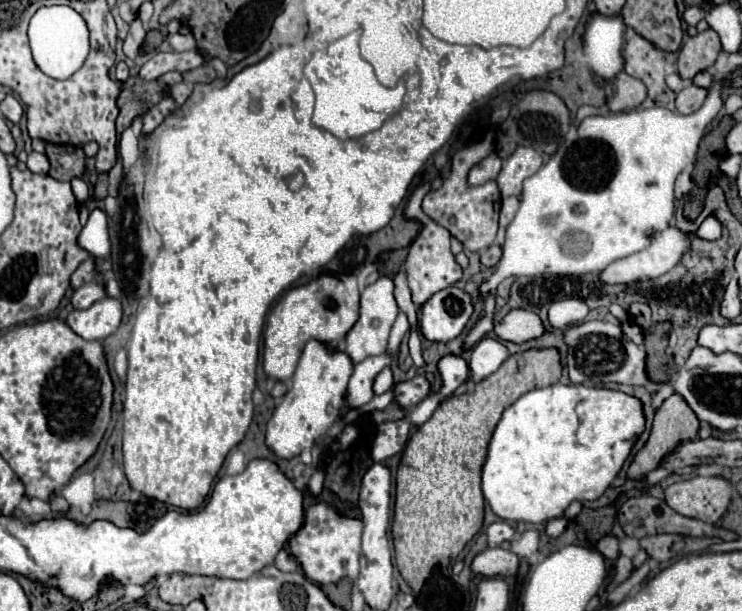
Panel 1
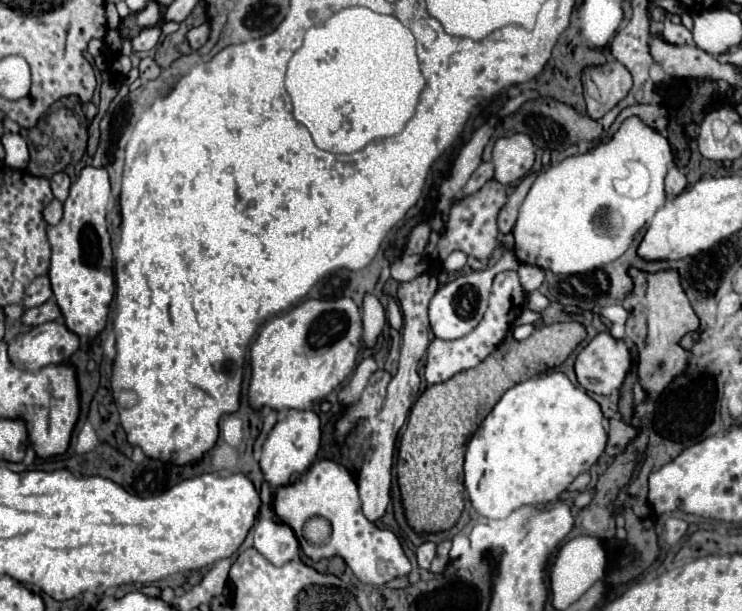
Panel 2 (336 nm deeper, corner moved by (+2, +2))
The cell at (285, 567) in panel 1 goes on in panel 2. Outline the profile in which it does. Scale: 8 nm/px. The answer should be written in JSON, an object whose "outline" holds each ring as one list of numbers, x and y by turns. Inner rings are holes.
{"outline":[[260,518,254,526,254,548,274,566,282,566,298,556,298,540,294,532,272,518]]}

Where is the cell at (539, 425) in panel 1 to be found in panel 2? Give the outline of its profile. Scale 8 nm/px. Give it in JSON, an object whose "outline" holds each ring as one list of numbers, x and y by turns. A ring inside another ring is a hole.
{"outline":[[548,372,510,388,466,446,464,486,476,512,484,518,506,518,520,506,558,500,570,482,590,470,606,450,606,430,602,420,604,414,600,404,590,398,584,388,574,386,562,372]]}

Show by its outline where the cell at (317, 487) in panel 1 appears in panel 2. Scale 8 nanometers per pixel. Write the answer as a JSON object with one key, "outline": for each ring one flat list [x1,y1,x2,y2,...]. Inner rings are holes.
{"outline":[[314,410,288,412,284,420,276,422,276,426,272,428,272,432,264,442,262,458,260,458,260,468,264,472,264,478,272,484,272,488,288,484,294,476,304,474,310,468,320,448,320,436,322,436,320,416]]}

